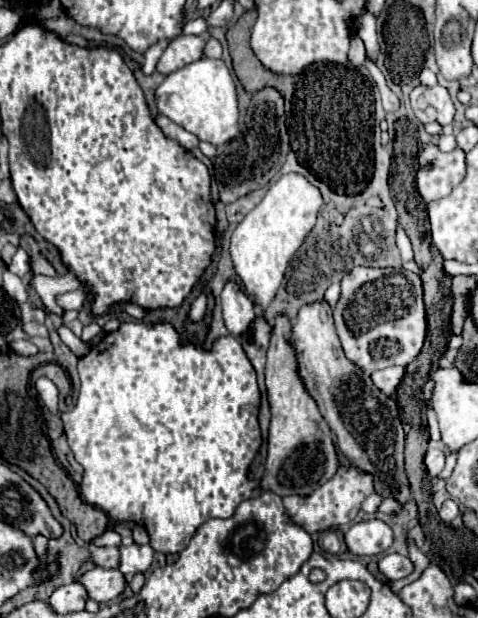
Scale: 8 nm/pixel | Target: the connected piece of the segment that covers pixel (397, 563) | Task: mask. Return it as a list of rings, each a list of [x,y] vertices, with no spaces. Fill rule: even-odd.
[[[392,553],[392,555],[384,555],[384,557],[378,561],[378,569],[380,569],[390,581],[396,581],[396,579],[406,577],[406,575],[412,571],[412,563],[410,563],[408,557],[398,555],[398,553]]]

